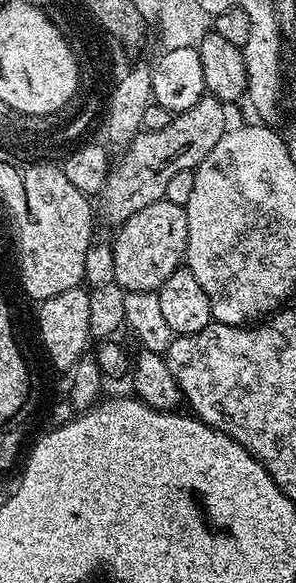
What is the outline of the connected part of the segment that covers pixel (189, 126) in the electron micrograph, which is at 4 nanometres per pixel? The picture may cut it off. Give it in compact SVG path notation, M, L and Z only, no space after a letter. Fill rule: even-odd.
M205 96L194 104L194 108L186 108L186 112L175 115L166 128L157 130L144 130L127 146L123 147L120 159L111 163L106 184L100 189L98 195L98 214L112 225L119 228L134 212L142 212L146 204L154 204L163 199L166 192L166 183L177 172L195 171L206 156L222 140L229 125L224 115L225 103L217 98ZM225 125L225 126L224 126Z

